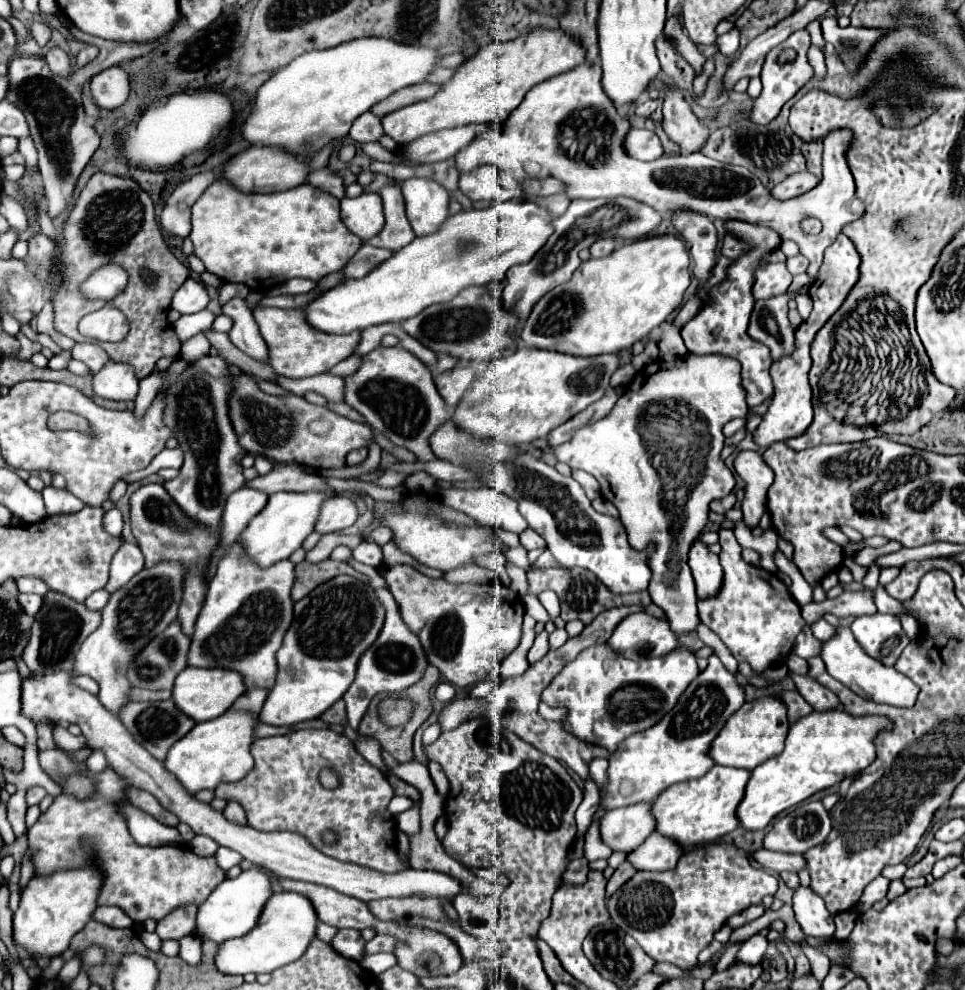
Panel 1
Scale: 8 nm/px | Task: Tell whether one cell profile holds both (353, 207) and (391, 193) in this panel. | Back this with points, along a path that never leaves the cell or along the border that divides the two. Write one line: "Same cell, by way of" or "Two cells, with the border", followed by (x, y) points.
Two cells, with the border (365, 242), (366, 240), (373, 238), (376, 234), (378, 234), (378, 232), (381, 232), (385, 224), (383, 200), (379, 193)

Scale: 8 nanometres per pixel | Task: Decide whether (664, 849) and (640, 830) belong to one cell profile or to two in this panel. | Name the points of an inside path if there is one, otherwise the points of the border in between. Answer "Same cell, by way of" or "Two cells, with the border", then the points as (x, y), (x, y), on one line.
Two cells, with the border (628, 853), (641, 846), (642, 842), (645, 842), (646, 838), (649, 838), (650, 834), (653, 834), (655, 831)

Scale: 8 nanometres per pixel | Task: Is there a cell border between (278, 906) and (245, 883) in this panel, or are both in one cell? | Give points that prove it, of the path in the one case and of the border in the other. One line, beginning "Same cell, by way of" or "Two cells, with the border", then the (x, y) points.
Two cells, with the border (231, 940), (244, 936), (244, 934), (253, 930), (254, 926), (257, 926), (257, 921), (261, 917), (263, 907), (273, 894)

